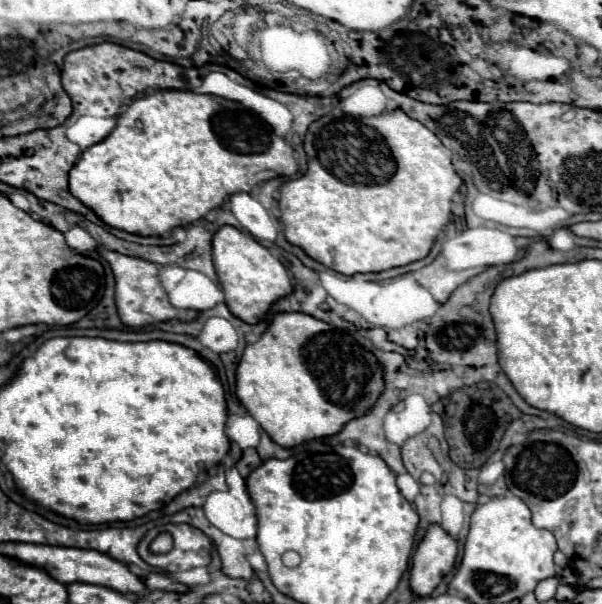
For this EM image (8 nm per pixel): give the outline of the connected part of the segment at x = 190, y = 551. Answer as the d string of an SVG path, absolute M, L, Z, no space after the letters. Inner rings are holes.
M165 524L153 528L139 542L137 550L147 564L155 568L163 568L169 574L183 572L197 566L209 566L211 562L211 540L199 528L193 528L189 524ZM161 532L173 534L173 550L167 554L153 554L149 550L149 544Z

